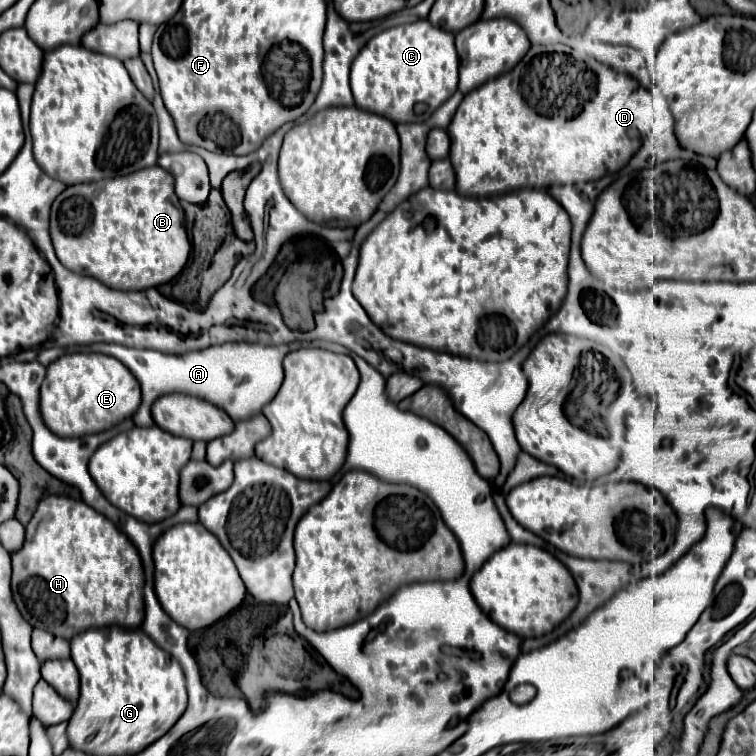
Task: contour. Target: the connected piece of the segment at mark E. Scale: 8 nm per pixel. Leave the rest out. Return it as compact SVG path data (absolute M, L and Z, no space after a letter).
M67 353L47 367L39 393L43 423L59 437L83 437L105 431L131 417L141 403L141 389L133 373L119 359L101 353Z

